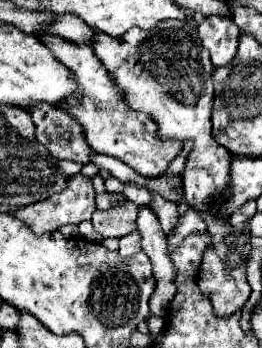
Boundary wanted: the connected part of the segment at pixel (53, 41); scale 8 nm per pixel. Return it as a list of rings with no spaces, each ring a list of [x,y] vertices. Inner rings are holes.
[[[44,35],[42,43],[46,43],[46,47],[56,55],[56,59],[62,61],[66,67],[70,67],[74,75],[78,77],[82,97],[80,101],[70,99],[68,103],[62,103],[62,109],[70,113],[76,121],[80,121],[90,147],[96,153],[112,155],[120,159],[122,163],[130,165],[142,177],[166,175],[170,161],[174,161],[182,153],[182,143],[160,139],[158,125],[154,123],[154,119],[126,105],[124,93],[120,91],[120,87],[116,87],[108,69],[100,63],[100,59],[96,59],[94,51],[88,45],[76,45],[66,39],[62,41],[56,35]]]

